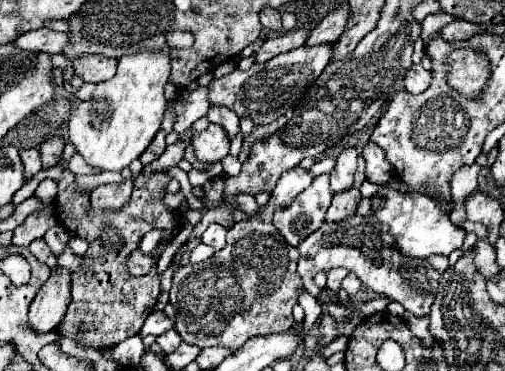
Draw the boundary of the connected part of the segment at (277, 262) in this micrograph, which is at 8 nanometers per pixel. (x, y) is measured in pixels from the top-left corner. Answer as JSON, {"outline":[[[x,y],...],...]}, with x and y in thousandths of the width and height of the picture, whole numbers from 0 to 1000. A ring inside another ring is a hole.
{"outline":[[[580,453],[560,469],[533,528],[533,544],[509,577],[469,598],[450,625],[450,658],[414,701],[394,712],[366,712],[343,744],[335,814],[350,836],[347,889],[362,922],[414,938],[438,933],[473,943],[493,911],[564,895],[580,879],[576,830],[588,819],[588,782],[600,760],[588,739],[592,679],[584,663],[560,652],[560,636],[541,609],[541,577],[576,550],[596,523],[620,474],[600,453]],[[477,744],[501,755],[509,771],[477,771]]]}

